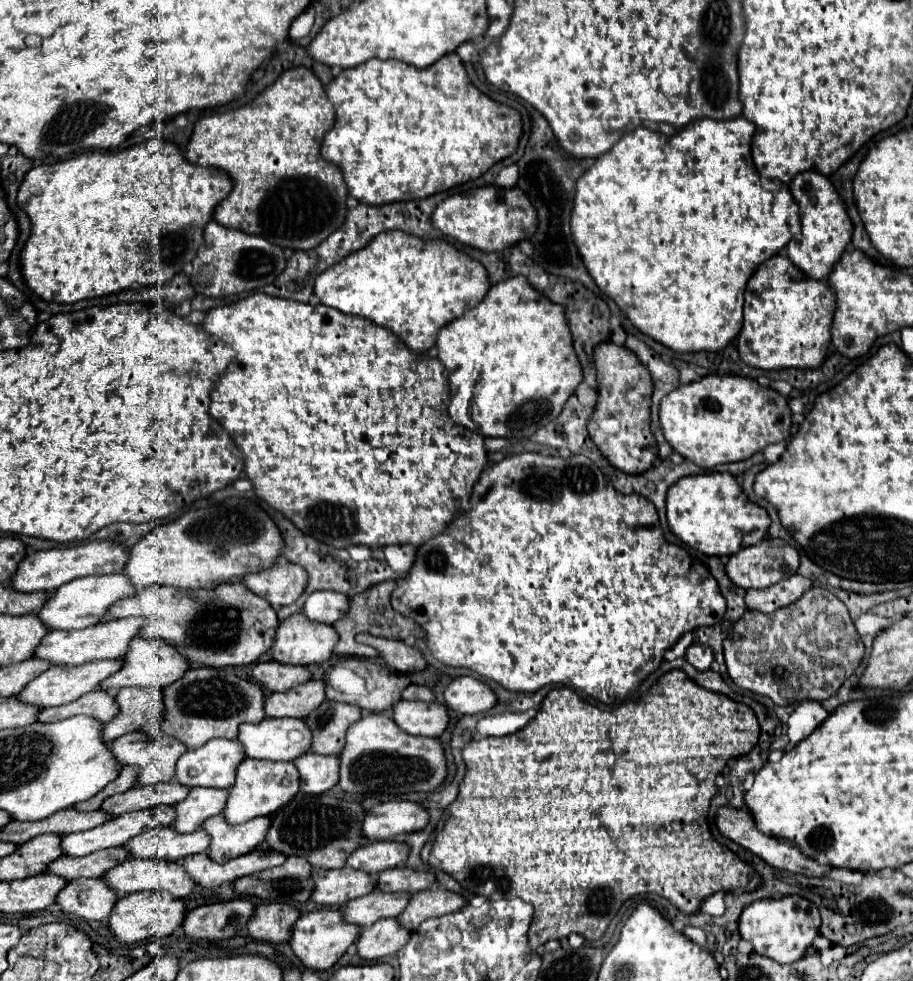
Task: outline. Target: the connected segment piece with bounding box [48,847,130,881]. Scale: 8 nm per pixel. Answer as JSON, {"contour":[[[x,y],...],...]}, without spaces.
{"contour":[[[126,847],[120,849],[104,849],[100,853],[92,853],[88,857],[70,857],[62,855],[60,859],[48,865],[48,871],[60,875],[64,879],[82,879],[82,877],[102,877],[112,867],[120,865],[130,857]]]}

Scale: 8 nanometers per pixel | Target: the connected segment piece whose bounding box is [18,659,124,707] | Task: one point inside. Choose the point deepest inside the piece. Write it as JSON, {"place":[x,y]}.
{"place":[59,685]}

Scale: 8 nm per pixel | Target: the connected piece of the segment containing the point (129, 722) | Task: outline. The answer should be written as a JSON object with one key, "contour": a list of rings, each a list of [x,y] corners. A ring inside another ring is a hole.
{"contour":[[[124,687],[116,695],[120,713],[116,721],[104,725],[104,741],[110,743],[126,733],[142,729],[146,723],[160,723],[164,719],[164,695],[162,689]],[[154,705],[154,713],[152,713]]]}

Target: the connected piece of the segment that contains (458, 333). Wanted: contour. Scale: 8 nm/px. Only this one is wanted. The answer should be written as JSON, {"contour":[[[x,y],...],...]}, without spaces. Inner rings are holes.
{"contour":[[[516,275],[516,277],[510,277],[510,279],[504,279],[500,283],[496,283],[488,295],[472,309],[468,309],[462,317],[450,321],[444,329],[440,329],[438,333],[438,359],[446,365],[450,377],[450,405],[448,405],[448,413],[450,417],[458,423],[458,425],[464,425],[466,429],[470,431],[476,431],[476,433],[482,433],[486,437],[530,437],[534,435],[540,427],[548,425],[550,421],[554,421],[560,411],[564,409],[564,403],[568,401],[568,397],[576,391],[576,387],[580,385],[582,381],[582,367],[580,367],[580,361],[576,357],[576,351],[574,351],[574,345],[572,345],[572,333],[570,333],[570,327],[568,327],[568,321],[566,321],[566,307],[564,305],[558,305],[558,303],[552,303],[544,293],[540,293],[538,289],[534,289],[526,277],[522,275]]]}

